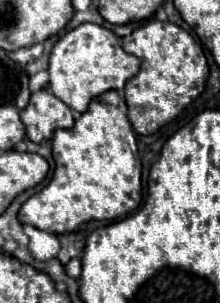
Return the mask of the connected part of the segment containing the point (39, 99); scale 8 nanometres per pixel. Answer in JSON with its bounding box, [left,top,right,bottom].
[21,89,73,143]

